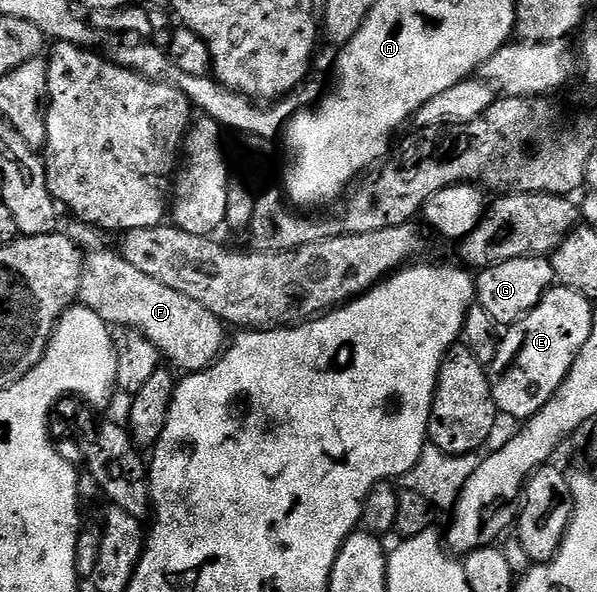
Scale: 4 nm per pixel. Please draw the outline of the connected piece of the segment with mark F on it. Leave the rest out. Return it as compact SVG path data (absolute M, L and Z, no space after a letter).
M95 250L88 251L84 255L82 284L79 289L80 301L82 305L97 312L108 325L117 328L130 328L141 333L144 338L150 340L160 352L160 355L175 364L182 373L195 373L207 370L226 349L227 332L225 324L219 318L213 316L207 308L201 306L195 300L184 296L181 292L176 292L173 288L168 288L161 284L159 280L154 280L151 276L146 276L145 272L140 272L133 264L121 257L118 251Z

